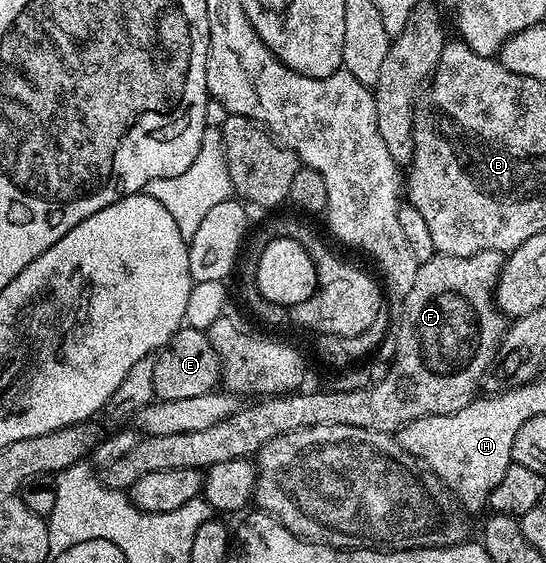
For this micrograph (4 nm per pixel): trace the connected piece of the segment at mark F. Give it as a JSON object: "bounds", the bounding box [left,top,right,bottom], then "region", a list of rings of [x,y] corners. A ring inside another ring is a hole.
{"bounds":[98,250,506,492],"region":[[[491,250],[465,258],[435,253],[425,262],[421,262],[410,293],[398,306],[400,323],[396,326],[396,351],[392,354],[392,363],[389,364],[384,379],[374,383],[369,390],[312,390],[309,394],[293,392],[270,396],[257,401],[260,402],[257,406],[248,406],[245,410],[244,407],[237,409],[236,413],[226,420],[214,424],[214,428],[202,428],[202,432],[141,437],[136,446],[130,448],[130,452],[126,452],[126,456],[118,456],[118,460],[103,466],[98,474],[100,481],[111,490],[128,492],[131,491],[134,480],[139,480],[149,472],[166,472],[166,468],[194,468],[203,471],[214,464],[222,464],[222,460],[251,459],[259,455],[261,446],[292,430],[346,424],[354,428],[392,434],[399,432],[415,418],[458,412],[477,397],[479,390],[476,389],[479,388],[484,373],[494,366],[499,344],[504,339],[506,318],[496,306],[496,282],[504,267],[504,259],[505,255],[501,251]]]}

